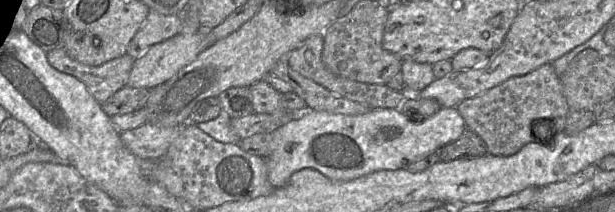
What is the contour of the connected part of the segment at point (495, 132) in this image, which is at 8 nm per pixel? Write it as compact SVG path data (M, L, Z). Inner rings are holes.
M551 63L466 99L456 109L466 127L483 139L488 154L494 156L511 156L528 143L543 143L556 133L564 132L570 110L560 77Z

